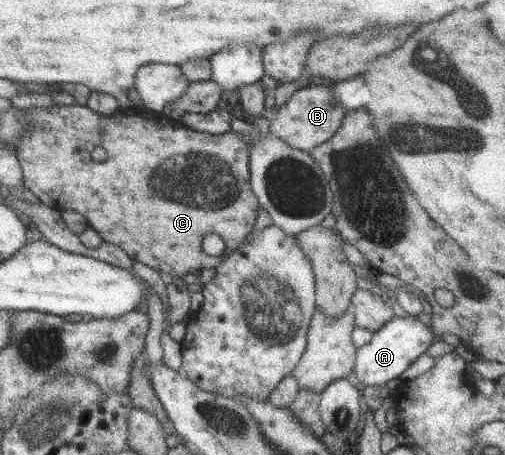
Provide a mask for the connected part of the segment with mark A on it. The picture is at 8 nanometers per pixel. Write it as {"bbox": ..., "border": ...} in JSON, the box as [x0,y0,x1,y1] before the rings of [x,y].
{"bbox":[353,316,434,387],"border":[[[396,316],[395,320],[387,321],[382,328],[373,332],[369,343],[359,347],[353,381],[360,381],[365,387],[385,385],[386,381],[399,377],[419,355],[423,355],[434,340],[431,329],[425,327],[415,316]]]}

